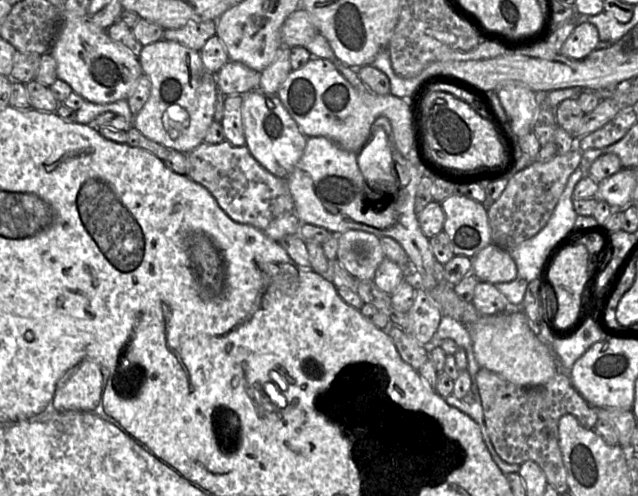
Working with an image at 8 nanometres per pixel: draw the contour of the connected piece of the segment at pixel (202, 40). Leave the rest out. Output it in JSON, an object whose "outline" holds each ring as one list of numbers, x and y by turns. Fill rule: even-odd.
{"outline":[[216,20,188,23,181,28,165,29,163,39,176,41,185,47,200,52,207,40,216,35]]}

